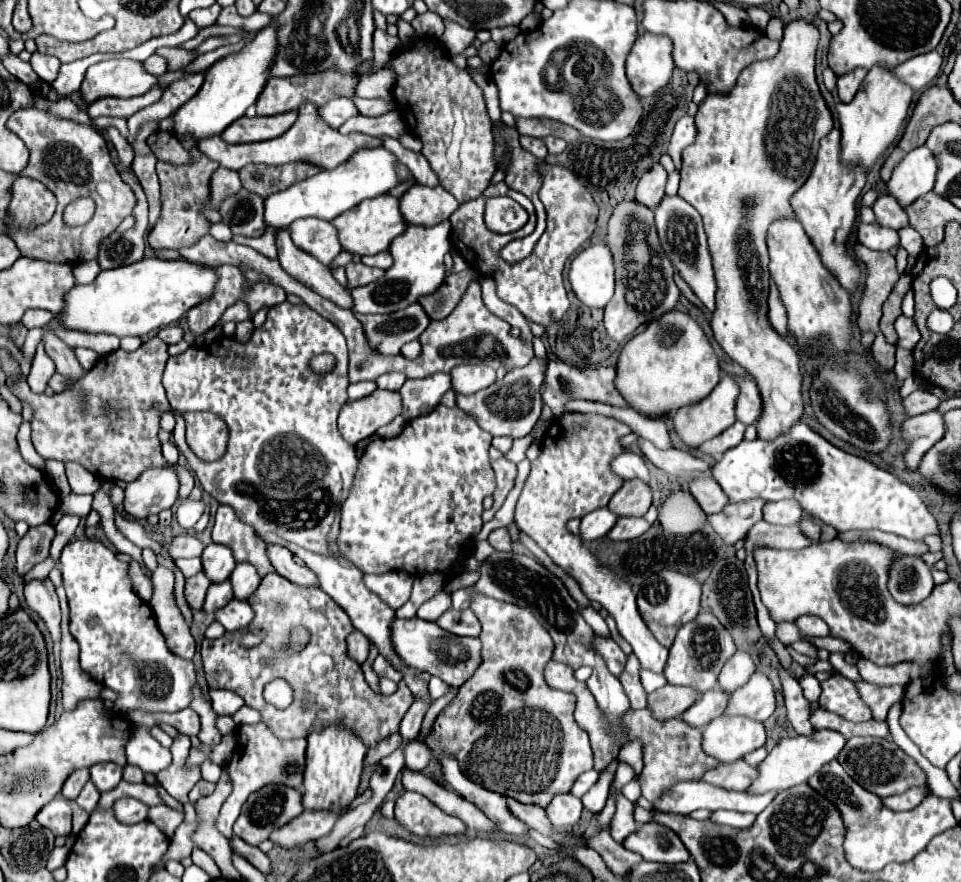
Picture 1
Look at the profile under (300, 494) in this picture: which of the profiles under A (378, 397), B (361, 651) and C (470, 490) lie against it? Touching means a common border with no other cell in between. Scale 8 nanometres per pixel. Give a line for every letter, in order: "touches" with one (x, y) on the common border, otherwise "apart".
A: touches (339, 430)
B: touches (362, 633)
C: touches (351, 563)

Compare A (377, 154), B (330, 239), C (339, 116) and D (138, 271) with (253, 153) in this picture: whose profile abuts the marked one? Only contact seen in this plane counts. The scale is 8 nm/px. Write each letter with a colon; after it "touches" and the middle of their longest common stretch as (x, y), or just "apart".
A: touches (351, 156)
B: apart
C: touches (325, 122)
D: apart

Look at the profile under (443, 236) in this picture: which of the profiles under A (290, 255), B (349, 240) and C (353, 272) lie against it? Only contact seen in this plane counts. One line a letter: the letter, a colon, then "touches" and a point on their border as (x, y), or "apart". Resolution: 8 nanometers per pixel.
A: touches (352, 300)
B: touches (395, 236)
C: touches (369, 282)

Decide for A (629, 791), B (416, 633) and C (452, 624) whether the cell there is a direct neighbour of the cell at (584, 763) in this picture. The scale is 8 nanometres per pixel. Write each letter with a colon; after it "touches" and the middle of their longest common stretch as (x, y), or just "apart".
A: apart
B: touches (477, 666)
C: touches (477, 619)

